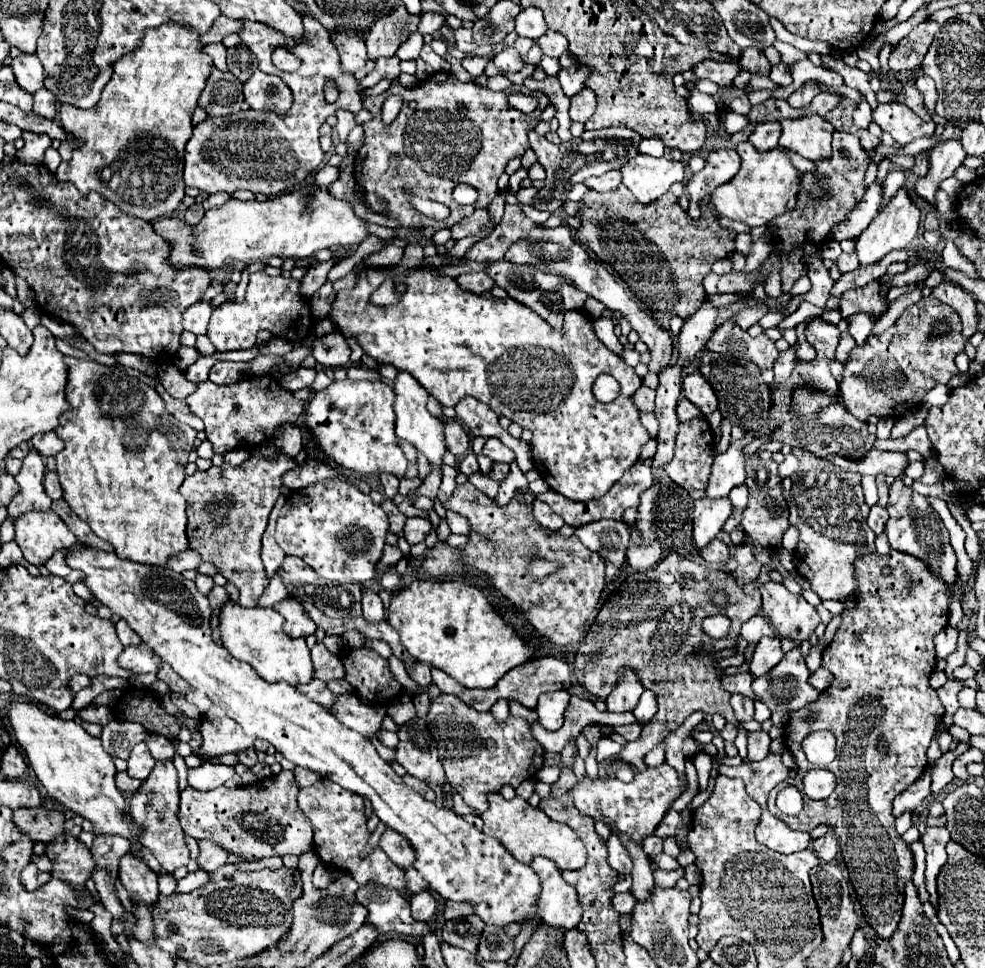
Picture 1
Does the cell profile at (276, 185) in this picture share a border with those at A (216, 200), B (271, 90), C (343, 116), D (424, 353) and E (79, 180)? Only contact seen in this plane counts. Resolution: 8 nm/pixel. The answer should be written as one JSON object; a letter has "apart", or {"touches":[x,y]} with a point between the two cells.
{"A":{"touches":[220,191]},"B":{"touches":[285,84]},"C":{"touches":[345,108]},"D":"apart","E":{"touches":[183,158]}}

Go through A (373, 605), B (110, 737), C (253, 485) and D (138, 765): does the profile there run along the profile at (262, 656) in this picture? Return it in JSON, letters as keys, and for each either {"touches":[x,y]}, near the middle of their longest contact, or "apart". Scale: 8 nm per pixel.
{"A":"apart","B":"apart","C":{"touches":[246,606]},"D":"apart"}

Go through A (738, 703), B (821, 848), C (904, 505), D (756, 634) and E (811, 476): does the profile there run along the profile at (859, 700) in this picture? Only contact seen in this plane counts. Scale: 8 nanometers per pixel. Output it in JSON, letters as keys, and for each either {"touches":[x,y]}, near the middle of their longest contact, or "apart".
{"A":"apart","B":{"touches":[836,839]},"C":{"touches":[927,566]},"D":"apart","E":{"touches":[854,569]}}

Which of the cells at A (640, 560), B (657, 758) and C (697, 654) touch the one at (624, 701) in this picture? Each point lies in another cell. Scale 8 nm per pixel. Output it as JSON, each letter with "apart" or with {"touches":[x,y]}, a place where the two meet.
{"A":"apart","B":"apart","C":{"touches":[619,677]}}

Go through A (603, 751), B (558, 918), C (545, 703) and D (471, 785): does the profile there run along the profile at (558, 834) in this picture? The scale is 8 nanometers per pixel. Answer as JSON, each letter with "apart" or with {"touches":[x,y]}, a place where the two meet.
{"A":"apart","B":{"touches":[546,858]},"C":"apart","D":{"touches":[488,800]}}

